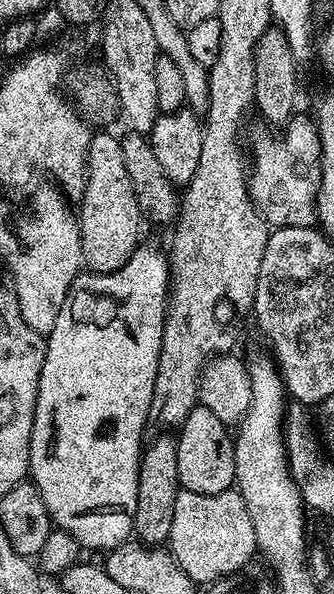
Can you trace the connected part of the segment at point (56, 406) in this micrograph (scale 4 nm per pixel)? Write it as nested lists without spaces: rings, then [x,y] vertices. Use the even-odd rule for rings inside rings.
[[[140,244],[136,246],[133,256],[125,260],[121,268],[113,272],[97,274],[80,273],[69,288],[69,296],[65,296],[65,304],[61,304],[61,312],[57,315],[57,324],[53,324],[51,333],[46,335],[47,351],[41,368],[41,380],[37,388],[37,404],[35,419],[31,433],[31,469],[30,481],[39,489],[41,500],[45,500],[45,508],[49,512],[52,523],[58,529],[72,534],[79,541],[80,547],[91,550],[110,552],[116,546],[123,545],[132,537],[135,529],[135,513],[137,512],[137,480],[139,479],[139,460],[141,447],[144,445],[143,430],[148,429],[147,417],[153,400],[153,384],[157,380],[157,360],[161,356],[161,336],[163,321],[167,315],[167,291],[171,289],[171,268],[169,258],[155,246]]]

